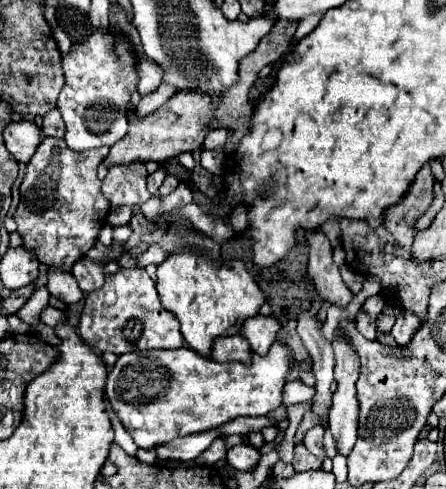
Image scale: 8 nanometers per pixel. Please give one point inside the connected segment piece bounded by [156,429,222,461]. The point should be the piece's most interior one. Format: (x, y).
(188, 448)

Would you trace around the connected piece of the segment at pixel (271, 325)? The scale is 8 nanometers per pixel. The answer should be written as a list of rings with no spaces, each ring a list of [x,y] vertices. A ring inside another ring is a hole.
[[[252,317],[244,323],[242,335],[250,341],[252,351],[258,355],[266,355],[270,345],[278,341],[278,331],[280,331],[280,321],[274,317]]]

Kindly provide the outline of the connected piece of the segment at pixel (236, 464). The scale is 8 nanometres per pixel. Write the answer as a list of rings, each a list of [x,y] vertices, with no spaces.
[[[236,445],[236,447],[228,449],[226,457],[228,457],[230,467],[234,467],[238,471],[252,471],[258,465],[260,451],[254,449],[252,445]]]

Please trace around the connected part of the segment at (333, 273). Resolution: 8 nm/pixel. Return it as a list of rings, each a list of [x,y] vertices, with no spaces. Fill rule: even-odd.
[[[322,231],[306,233],[310,245],[310,263],[308,273],[316,285],[316,291],[322,301],[346,307],[352,299],[350,289],[344,285],[338,267],[332,261],[332,247]]]

